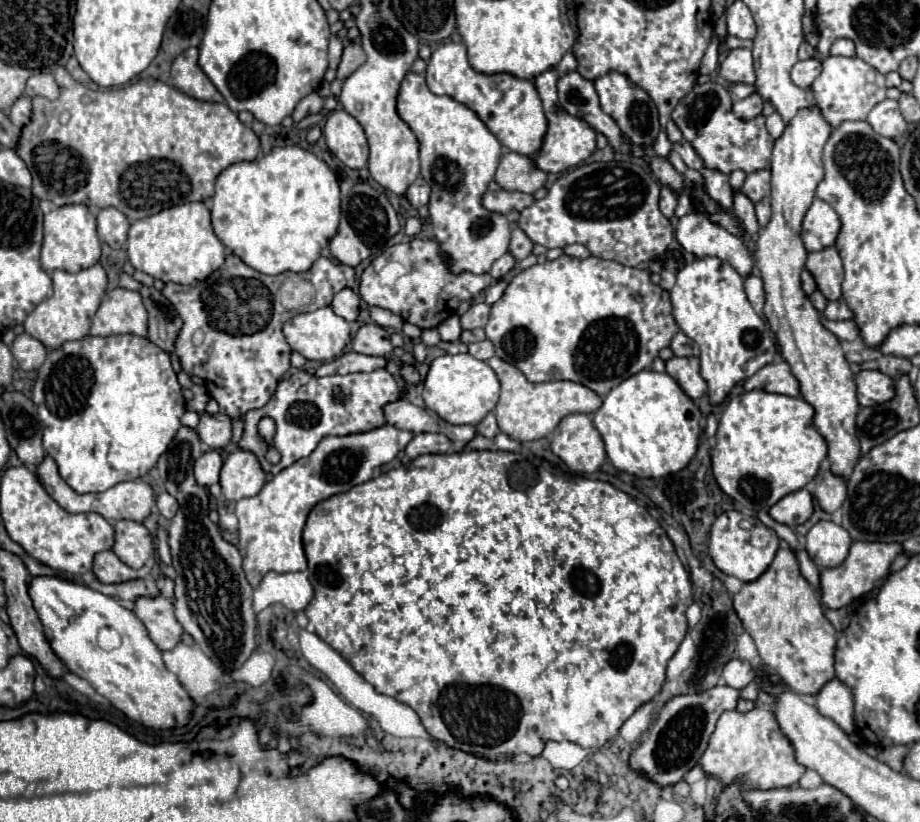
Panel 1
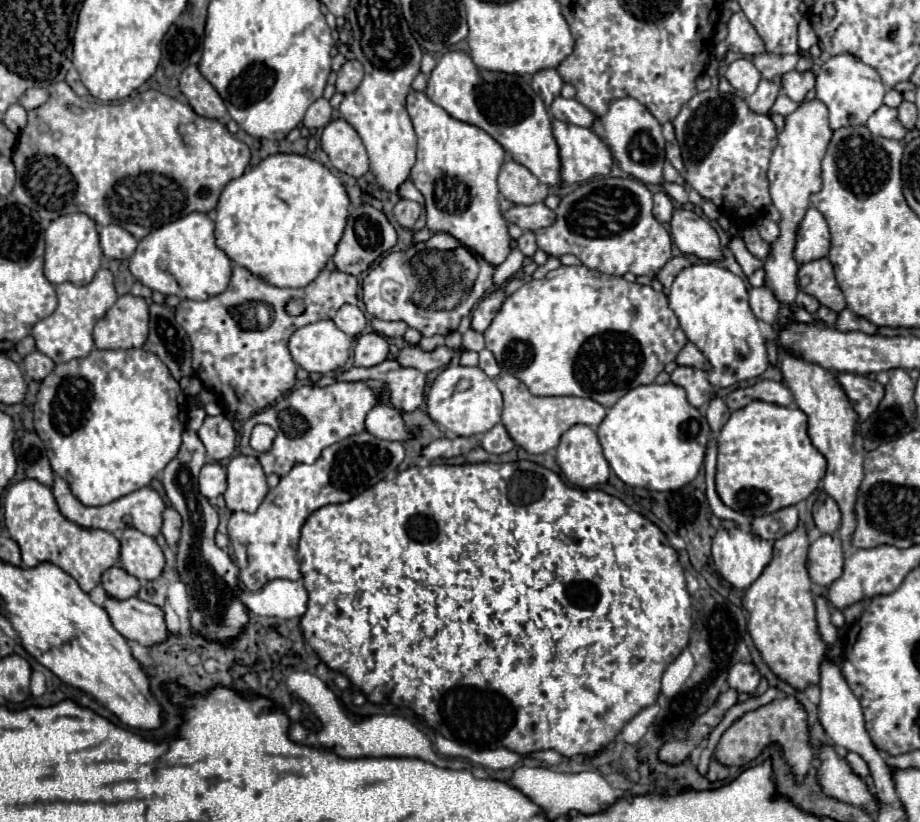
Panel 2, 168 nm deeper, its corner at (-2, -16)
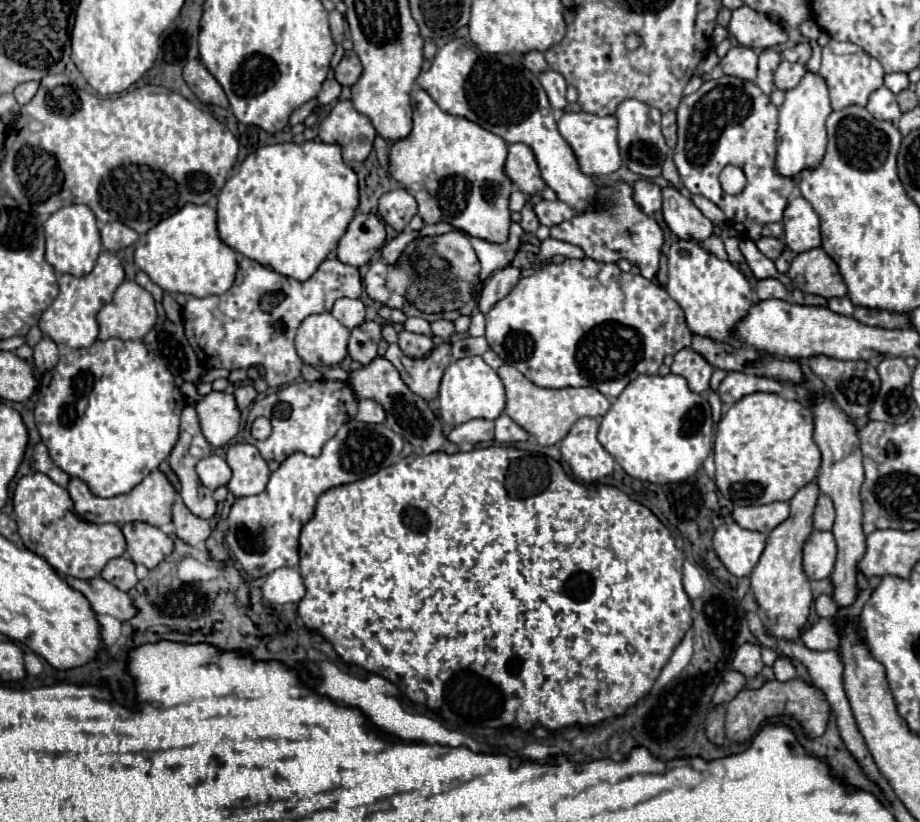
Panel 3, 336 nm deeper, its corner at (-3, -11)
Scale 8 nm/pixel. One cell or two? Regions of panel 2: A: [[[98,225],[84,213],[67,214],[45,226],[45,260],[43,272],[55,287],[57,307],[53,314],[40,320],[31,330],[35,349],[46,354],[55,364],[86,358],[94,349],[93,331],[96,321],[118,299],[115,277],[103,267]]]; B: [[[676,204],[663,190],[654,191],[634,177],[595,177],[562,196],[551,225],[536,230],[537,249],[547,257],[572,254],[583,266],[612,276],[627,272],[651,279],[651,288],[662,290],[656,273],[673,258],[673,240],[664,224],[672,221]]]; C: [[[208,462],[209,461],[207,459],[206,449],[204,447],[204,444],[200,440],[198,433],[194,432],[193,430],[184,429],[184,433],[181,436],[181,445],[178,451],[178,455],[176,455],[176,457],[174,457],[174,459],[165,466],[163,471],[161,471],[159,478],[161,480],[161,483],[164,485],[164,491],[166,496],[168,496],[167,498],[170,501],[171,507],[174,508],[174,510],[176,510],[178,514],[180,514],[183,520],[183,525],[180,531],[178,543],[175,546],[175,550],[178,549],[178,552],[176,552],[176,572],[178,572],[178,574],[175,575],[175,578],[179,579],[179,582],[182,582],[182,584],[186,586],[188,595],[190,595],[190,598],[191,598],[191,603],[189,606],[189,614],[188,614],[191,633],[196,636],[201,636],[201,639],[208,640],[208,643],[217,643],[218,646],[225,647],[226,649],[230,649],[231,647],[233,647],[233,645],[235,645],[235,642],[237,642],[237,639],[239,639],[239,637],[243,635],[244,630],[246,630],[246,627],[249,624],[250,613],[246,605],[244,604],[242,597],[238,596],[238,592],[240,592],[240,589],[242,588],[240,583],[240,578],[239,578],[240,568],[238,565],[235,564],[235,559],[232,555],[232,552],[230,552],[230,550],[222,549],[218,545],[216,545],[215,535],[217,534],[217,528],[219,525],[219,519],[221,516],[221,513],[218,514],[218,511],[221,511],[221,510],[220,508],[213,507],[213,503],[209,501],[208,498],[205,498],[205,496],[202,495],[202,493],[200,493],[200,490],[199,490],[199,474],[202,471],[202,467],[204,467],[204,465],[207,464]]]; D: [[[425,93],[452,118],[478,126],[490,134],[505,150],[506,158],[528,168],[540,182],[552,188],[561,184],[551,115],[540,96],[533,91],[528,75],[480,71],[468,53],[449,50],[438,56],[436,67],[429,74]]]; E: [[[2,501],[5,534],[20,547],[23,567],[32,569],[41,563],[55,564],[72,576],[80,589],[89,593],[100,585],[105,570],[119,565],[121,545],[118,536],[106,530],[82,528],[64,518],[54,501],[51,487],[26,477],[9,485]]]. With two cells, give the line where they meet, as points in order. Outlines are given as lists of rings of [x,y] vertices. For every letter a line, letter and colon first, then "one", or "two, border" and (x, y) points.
A: two, border (103, 267), (89, 282), (83, 285), (63, 281), (54, 286)
B: two, border (654, 191), (652, 193), (652, 213), (663, 225)
C: one
D: one
E: one

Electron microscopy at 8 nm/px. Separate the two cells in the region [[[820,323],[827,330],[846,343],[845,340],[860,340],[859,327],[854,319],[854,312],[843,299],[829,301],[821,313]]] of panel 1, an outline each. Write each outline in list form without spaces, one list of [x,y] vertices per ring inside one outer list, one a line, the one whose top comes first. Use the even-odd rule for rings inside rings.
[[[843,299],[829,301],[821,313],[826,319],[832,321],[846,321],[854,319],[854,312],[848,308],[848,304]]]
[[[821,315],[820,323],[824,325],[827,330],[830,330],[832,334],[842,341],[846,343],[845,340],[860,340],[859,327],[857,327],[857,323],[855,319],[850,319],[846,321],[832,321],[825,318],[824,315]]]

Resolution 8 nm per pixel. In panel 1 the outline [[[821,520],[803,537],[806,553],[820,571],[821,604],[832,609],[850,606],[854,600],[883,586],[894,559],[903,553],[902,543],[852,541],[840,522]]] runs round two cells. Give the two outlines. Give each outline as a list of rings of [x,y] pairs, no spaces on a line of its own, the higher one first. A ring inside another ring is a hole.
[[[821,520],[803,537],[806,553],[819,570],[840,566],[848,556],[852,540],[840,522]]]
[[[853,541],[848,556],[840,566],[820,571],[821,604],[832,609],[850,606],[854,600],[864,594],[879,589],[891,573],[894,559],[901,553],[903,553],[902,543]]]

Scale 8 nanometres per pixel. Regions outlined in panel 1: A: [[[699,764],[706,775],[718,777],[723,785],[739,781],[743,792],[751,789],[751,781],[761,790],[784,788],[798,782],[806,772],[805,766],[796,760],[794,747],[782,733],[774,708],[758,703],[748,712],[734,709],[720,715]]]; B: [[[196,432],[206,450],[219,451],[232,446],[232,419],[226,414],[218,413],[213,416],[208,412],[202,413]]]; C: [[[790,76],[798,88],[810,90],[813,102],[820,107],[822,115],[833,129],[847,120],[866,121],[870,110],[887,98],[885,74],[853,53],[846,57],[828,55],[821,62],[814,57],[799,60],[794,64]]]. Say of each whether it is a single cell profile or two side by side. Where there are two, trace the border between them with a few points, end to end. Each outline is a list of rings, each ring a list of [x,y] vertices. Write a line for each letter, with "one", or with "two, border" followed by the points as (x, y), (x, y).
A: one
B: one
C: two, border (821, 62), (821, 71), (810, 84), (810, 89)

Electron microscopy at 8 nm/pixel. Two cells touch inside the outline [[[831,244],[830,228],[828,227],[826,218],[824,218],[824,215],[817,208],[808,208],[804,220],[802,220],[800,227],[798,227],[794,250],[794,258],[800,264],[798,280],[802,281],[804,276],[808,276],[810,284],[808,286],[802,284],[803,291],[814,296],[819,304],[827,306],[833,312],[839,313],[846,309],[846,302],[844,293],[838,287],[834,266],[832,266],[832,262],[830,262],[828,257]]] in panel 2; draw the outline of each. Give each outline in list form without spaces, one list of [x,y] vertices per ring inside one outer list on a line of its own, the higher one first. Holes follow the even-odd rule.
[[[810,207],[798,227],[794,258],[799,264],[807,264],[827,258],[831,248],[828,222],[817,208]]]
[[[829,257],[801,264],[798,280],[802,281],[804,276],[810,278],[810,284],[802,284],[803,291],[814,296],[819,304],[836,313],[846,309],[844,293],[838,287],[834,266]]]

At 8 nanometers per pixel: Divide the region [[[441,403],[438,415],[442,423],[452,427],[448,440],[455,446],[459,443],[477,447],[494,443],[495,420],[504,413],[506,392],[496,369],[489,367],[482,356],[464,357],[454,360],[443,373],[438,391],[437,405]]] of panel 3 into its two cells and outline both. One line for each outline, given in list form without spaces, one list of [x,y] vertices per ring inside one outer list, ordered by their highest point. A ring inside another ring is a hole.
[[[482,356],[464,357],[454,360],[443,373],[438,391],[437,405],[441,403],[438,415],[442,423],[451,427],[471,419],[496,420],[504,413],[506,392],[496,369],[489,367]]]
[[[471,419],[471,421],[452,427],[448,440],[452,441],[455,446],[459,446],[459,443],[473,443],[467,445],[471,447],[488,445],[494,443],[494,427],[495,420]]]

